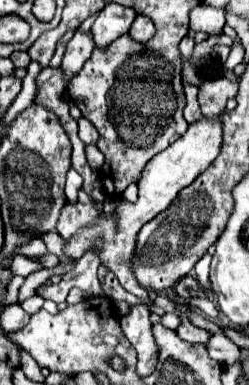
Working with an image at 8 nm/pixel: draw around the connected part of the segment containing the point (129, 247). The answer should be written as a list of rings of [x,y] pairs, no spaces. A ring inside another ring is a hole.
[[[205,117],[193,125],[189,125],[187,133],[183,137],[179,137],[173,145],[169,145],[163,153],[155,155],[143,169],[141,179],[137,183],[139,187],[139,197],[135,203],[119,199],[117,207],[113,211],[113,215],[105,215],[101,213],[101,217],[87,227],[81,227],[75,235],[71,235],[71,239],[65,241],[63,253],[77,261],[81,259],[87,251],[95,249],[99,255],[99,261],[103,267],[107,267],[111,273],[115,273],[115,277],[119,279],[121,287],[127,289],[129,293],[137,295],[137,297],[149,297],[149,293],[139,287],[133,269],[131,269],[131,259],[135,253],[135,243],[137,243],[137,233],[139,229],[151,221],[155,215],[159,215],[163,209],[167,209],[167,205],[171,205],[171,201],[177,197],[179,189],[191,185],[191,181],[195,181],[195,177],[199,177],[209,165],[211,161],[215,161],[215,157],[219,155],[219,145],[221,145],[221,129],[219,129],[219,119],[215,121],[207,121]],[[95,241],[101,241],[101,245],[95,245]]]

